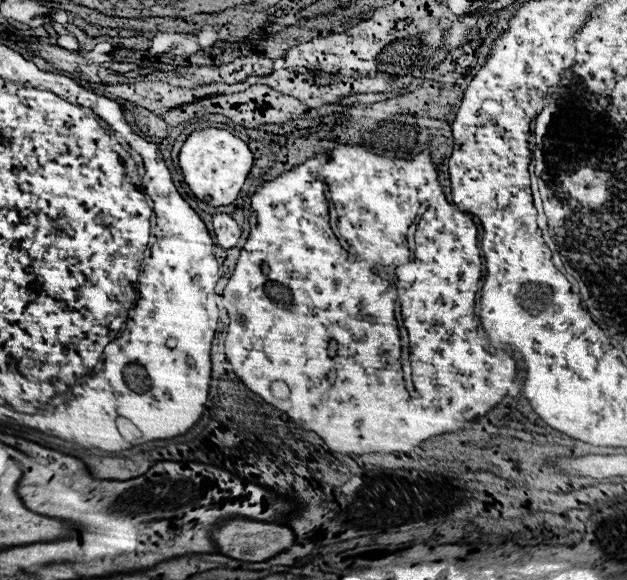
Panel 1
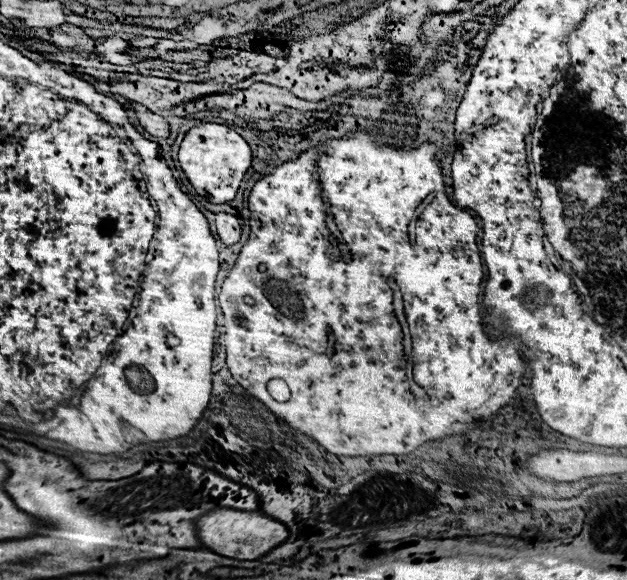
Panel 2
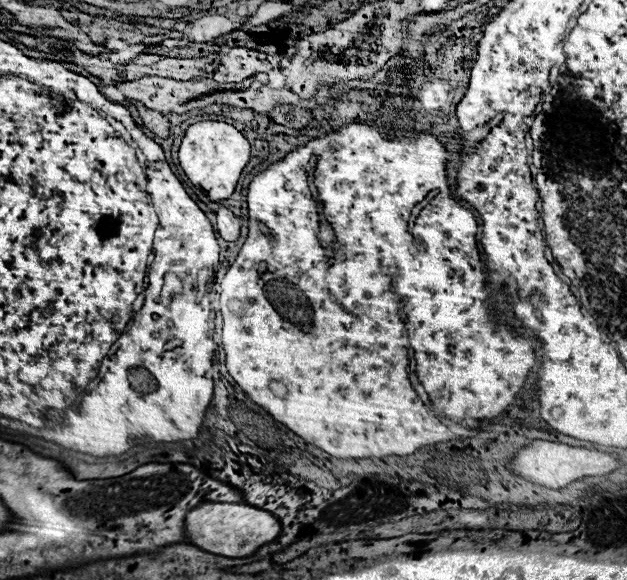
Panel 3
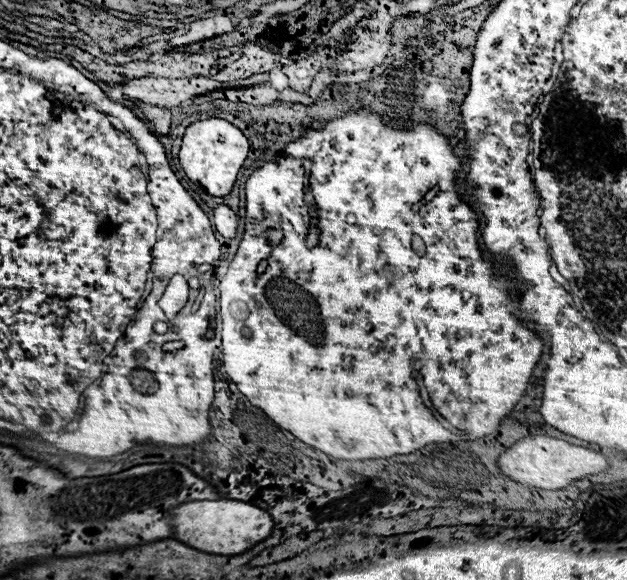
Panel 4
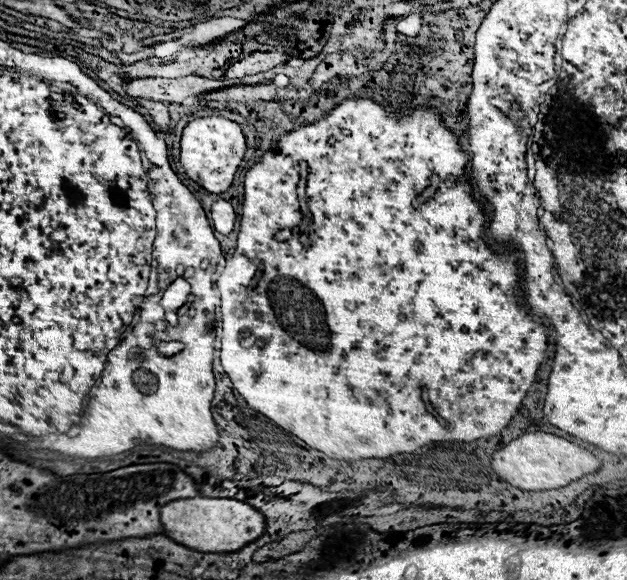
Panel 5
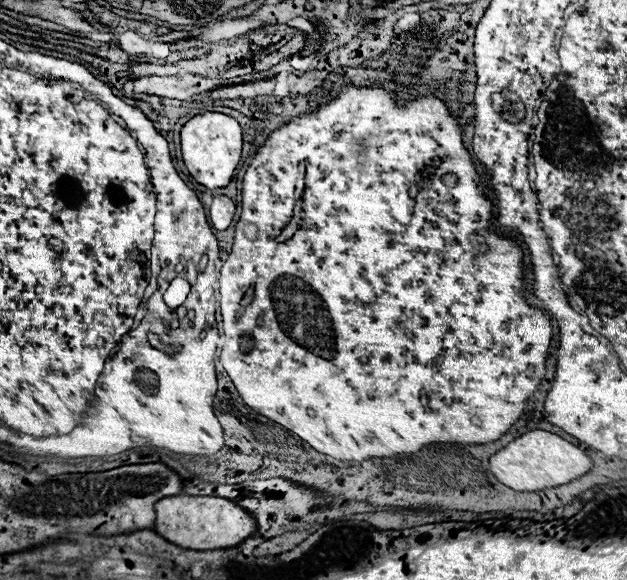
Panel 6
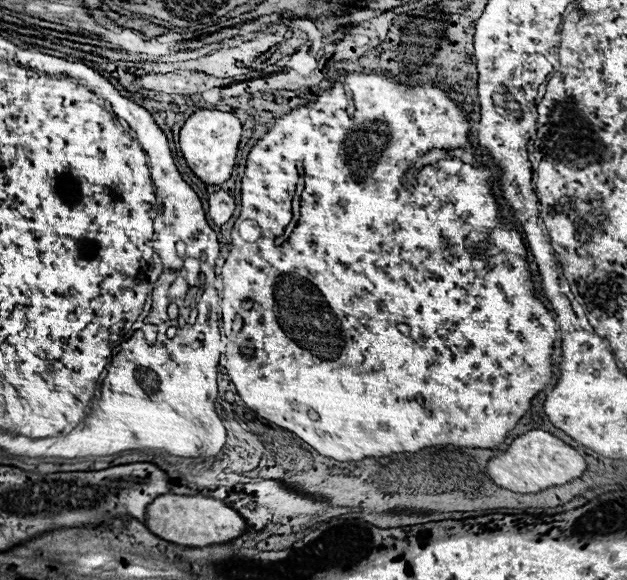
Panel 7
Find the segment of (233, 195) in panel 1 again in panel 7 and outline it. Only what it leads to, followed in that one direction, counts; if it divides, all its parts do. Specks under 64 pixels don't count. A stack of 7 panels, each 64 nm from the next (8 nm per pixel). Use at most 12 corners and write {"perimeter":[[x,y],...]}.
{"perimeter":[[196,110],[180,150],[206,184],[236,164],[242,124],[230,112]]}

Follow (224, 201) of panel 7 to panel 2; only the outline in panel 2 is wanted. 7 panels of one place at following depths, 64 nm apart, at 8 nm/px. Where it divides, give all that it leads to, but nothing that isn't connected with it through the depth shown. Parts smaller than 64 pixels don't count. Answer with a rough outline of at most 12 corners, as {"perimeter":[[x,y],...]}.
{"perimeter":[[216,214],[216,232],[226,246],[240,240],[236,216]]}

